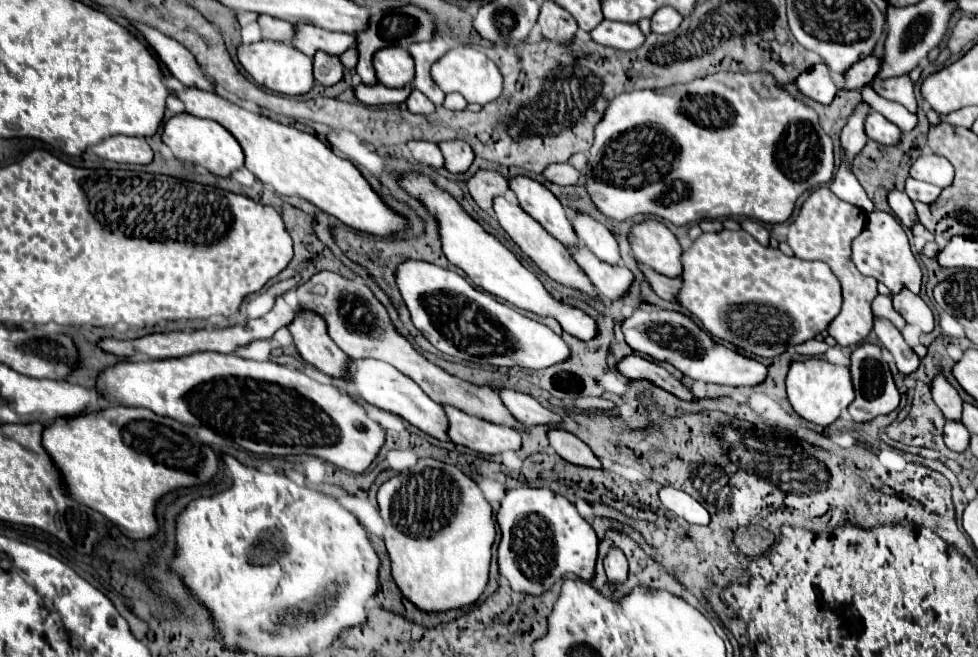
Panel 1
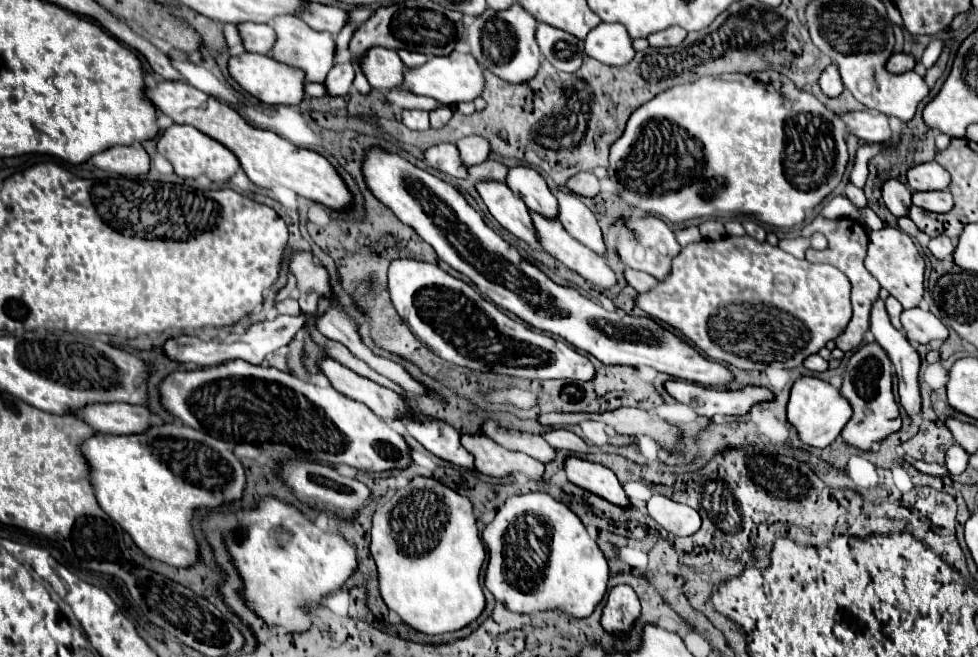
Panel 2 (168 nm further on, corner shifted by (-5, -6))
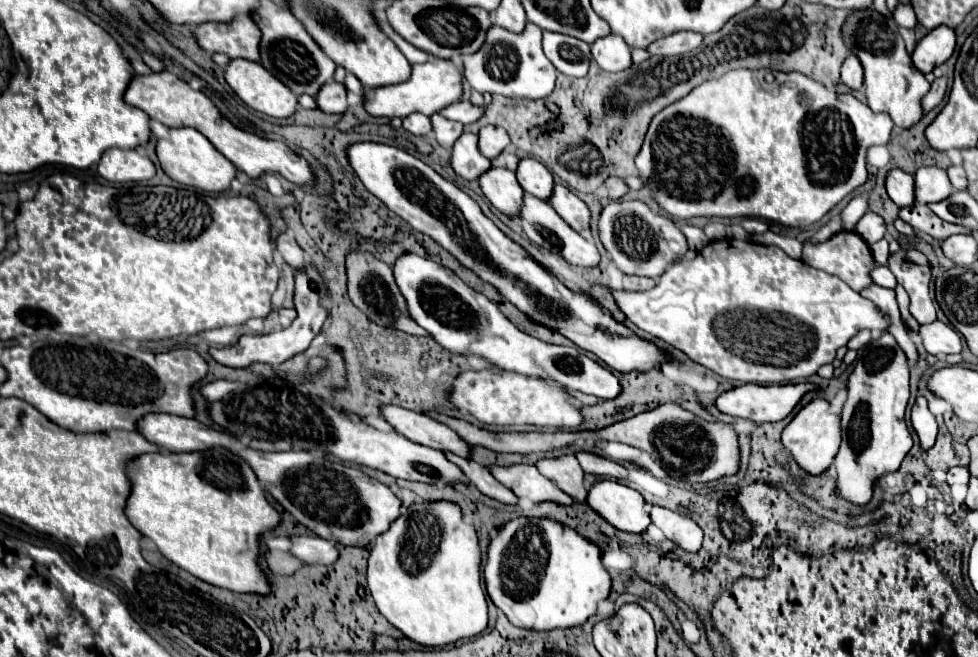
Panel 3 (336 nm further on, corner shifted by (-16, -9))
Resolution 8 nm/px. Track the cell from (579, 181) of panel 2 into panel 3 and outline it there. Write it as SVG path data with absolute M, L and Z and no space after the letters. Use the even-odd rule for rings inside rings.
M608 178L608 180L604 182L604 186L608 188L608 198L610 198L610 200L618 200L618 198L622 198L622 196L628 192L626 184L622 182L622 178Z

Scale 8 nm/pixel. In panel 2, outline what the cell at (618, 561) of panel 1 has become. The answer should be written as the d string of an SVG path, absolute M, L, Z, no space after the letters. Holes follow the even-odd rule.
M617 585L609 591L607 605L601 615L601 627L615 637L623 637L635 625L639 613L641 605L635 591L629 585Z

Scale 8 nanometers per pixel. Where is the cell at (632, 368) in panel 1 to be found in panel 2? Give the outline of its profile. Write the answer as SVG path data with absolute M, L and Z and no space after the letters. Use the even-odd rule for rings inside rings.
M669 381L665 383L665 389L679 403L693 407L703 417L747 415L755 405L775 399L775 395L767 387L755 387L755 385L729 391L729 389L693 385L685 381Z

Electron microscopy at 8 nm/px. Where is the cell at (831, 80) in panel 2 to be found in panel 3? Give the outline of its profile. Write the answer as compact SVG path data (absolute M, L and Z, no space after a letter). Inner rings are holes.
M850 54L844 64L842 64L842 82L852 88L852 90L860 90L862 88L862 66L858 62L858 58L854 54Z

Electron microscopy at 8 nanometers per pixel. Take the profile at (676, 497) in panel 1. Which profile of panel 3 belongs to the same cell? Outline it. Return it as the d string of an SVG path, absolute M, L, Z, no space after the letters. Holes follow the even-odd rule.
M652 506L650 508L652 522L666 534L668 540L676 542L686 552L696 552L702 546L702 528L684 514L678 514L674 510Z

